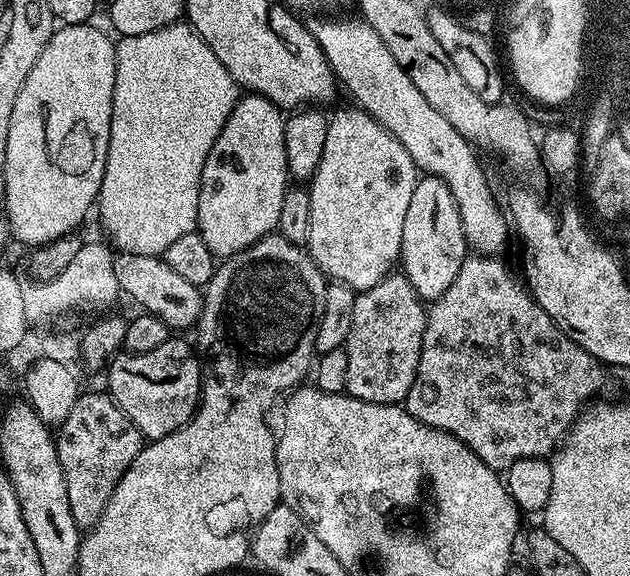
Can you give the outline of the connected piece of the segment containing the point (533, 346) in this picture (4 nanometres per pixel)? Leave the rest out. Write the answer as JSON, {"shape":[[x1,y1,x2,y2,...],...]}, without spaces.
{"shape":[[472,253,461,264,461,272,457,272,457,280,453,280,453,284,449,284,447,291,430,303,425,324,425,336,421,344,421,360,417,364,417,376,413,380,413,388,409,388,405,399,405,409,417,420,421,420,421,424,429,424,433,428,443,430,446,434,451,434,457,440,461,440,478,458,485,460,485,464,489,468,493,468,497,472,507,471,514,462,522,458,547,458,554,455,557,447,570,435,571,427,580,417,581,411,584,409,583,402,589,401,594,394,602,392,603,385,607,382,606,372,608,373,604,363,589,352,585,352,585,348,577,345,536,304,535,299,531,296,531,291,520,279,519,282,515,279,514,272,502,262,503,260,499,256]]}

